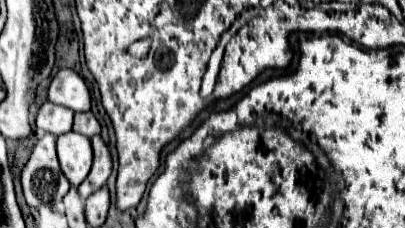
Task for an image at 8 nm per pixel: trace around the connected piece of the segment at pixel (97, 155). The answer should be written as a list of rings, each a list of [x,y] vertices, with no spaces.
[[[100,135],[92,137],[92,149],[94,149],[92,171],[84,179],[84,183],[78,187],[78,193],[82,199],[88,199],[94,191],[98,191],[102,185],[106,185],[106,179],[112,173],[112,155],[110,155],[110,149]]]

